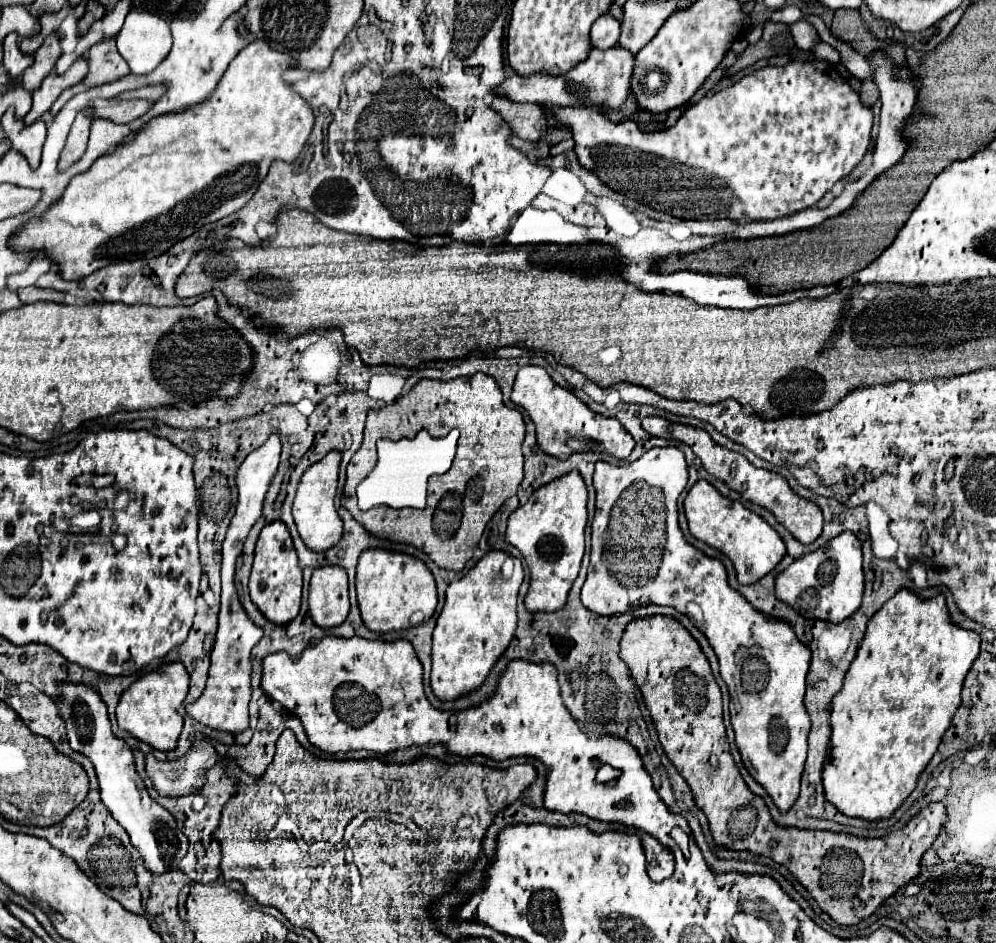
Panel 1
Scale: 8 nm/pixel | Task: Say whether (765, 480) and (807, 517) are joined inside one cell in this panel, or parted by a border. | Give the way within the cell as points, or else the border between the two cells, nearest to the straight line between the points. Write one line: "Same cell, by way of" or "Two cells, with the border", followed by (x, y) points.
Same cell, by way of (762, 488), (773, 505), (797, 518)

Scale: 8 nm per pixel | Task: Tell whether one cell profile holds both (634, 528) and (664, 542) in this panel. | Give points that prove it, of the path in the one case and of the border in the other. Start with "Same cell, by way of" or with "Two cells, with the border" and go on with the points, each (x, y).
Same cell, by way of (651, 542)

